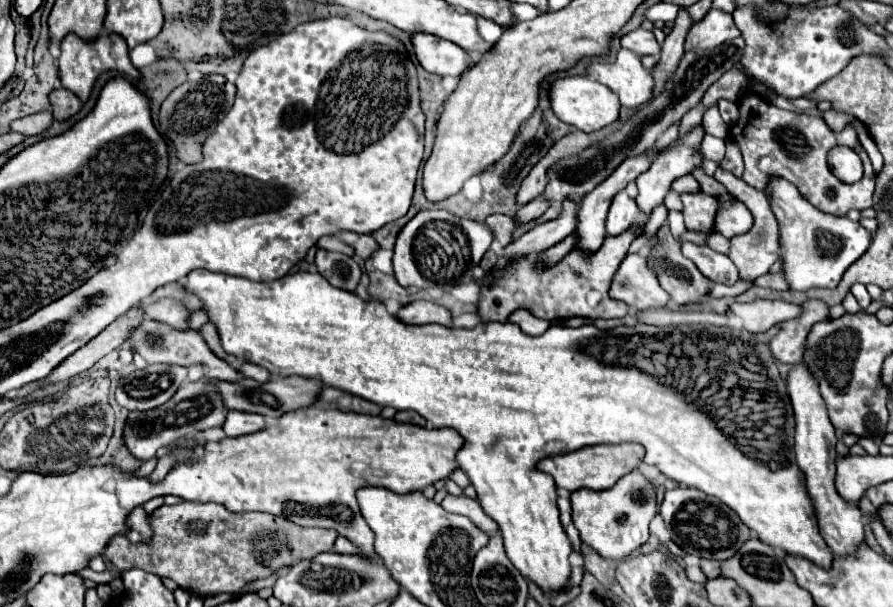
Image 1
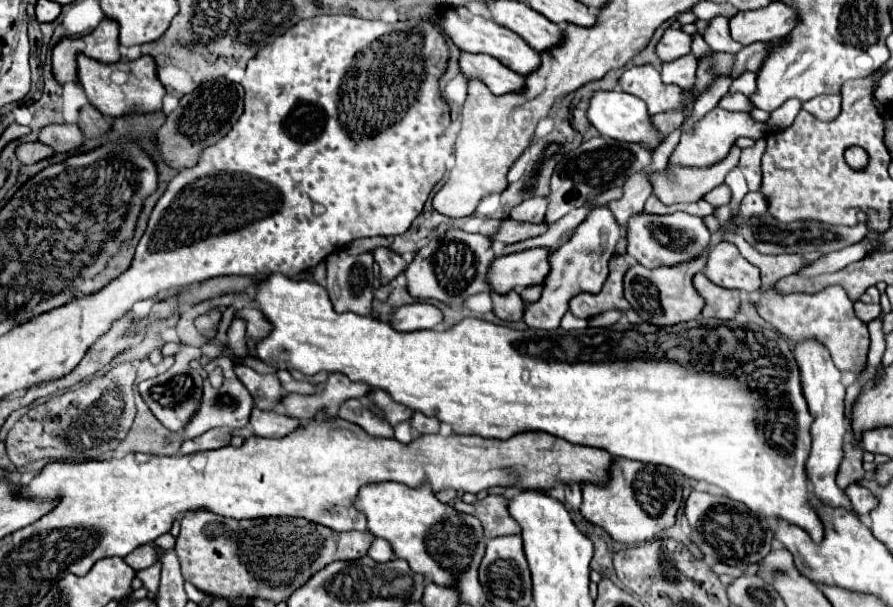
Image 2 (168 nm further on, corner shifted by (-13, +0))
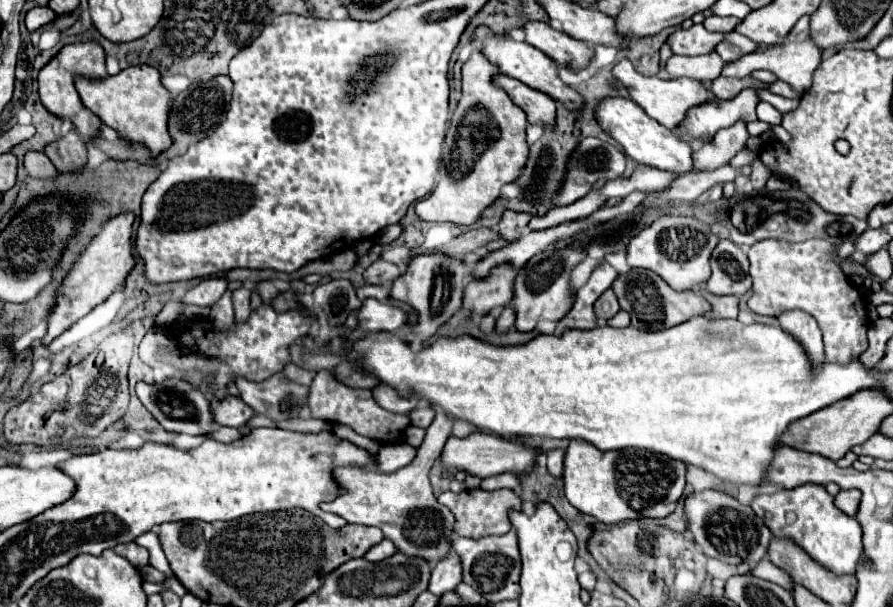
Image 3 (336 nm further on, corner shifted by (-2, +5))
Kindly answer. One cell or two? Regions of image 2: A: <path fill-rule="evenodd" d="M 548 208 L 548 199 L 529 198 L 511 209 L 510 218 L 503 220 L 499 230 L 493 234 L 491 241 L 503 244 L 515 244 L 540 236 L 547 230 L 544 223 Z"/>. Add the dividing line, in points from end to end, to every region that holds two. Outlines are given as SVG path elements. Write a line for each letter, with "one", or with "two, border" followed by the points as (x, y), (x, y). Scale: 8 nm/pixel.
A: two, border (509, 218), (517, 222), (543, 223)

